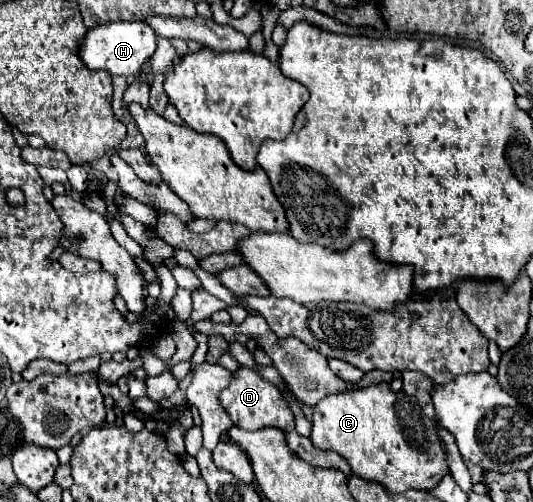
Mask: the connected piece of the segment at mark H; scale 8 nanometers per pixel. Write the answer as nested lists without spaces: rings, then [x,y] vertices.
[[[112,21],[108,25],[88,29],[84,43],[80,43],[80,59],[86,63],[88,69],[108,71],[110,75],[122,75],[122,77],[136,77],[154,51],[156,51],[156,35],[142,21]]]

